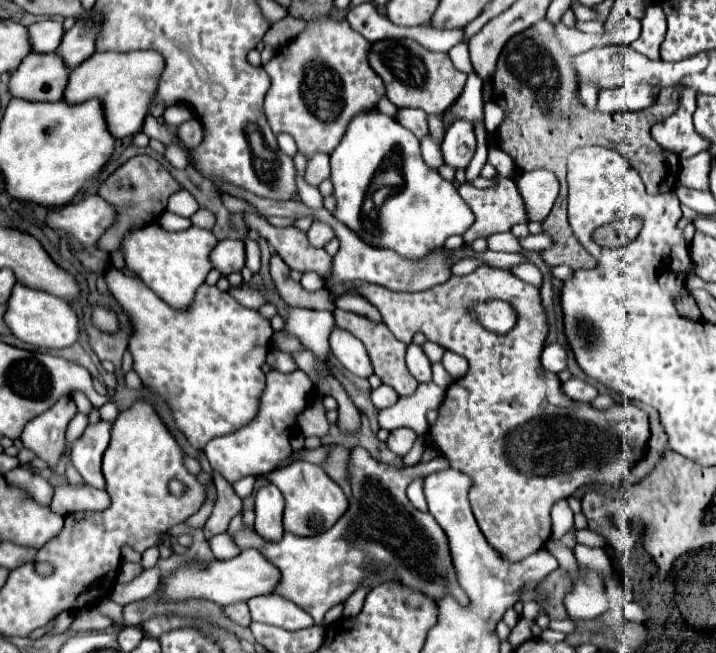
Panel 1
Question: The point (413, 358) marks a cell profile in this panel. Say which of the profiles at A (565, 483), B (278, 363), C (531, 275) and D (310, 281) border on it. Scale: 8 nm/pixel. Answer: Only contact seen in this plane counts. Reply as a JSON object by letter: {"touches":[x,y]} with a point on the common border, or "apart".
{"A":{"touches":[406,364]},"B":"apart","C":"apart","D":"apart"}

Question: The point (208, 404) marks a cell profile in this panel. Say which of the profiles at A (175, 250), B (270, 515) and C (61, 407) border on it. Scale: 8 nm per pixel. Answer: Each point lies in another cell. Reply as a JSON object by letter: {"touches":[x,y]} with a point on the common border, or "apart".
{"A":{"touches":[163,299]},"B":"apart","C":"apart"}

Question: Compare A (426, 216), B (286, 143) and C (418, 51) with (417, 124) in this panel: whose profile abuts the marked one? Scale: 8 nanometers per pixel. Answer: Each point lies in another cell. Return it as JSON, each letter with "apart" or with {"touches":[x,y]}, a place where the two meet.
{"A":{"touches":[408,129]},"B":"apart","C":{"touches":[415,108]}}

